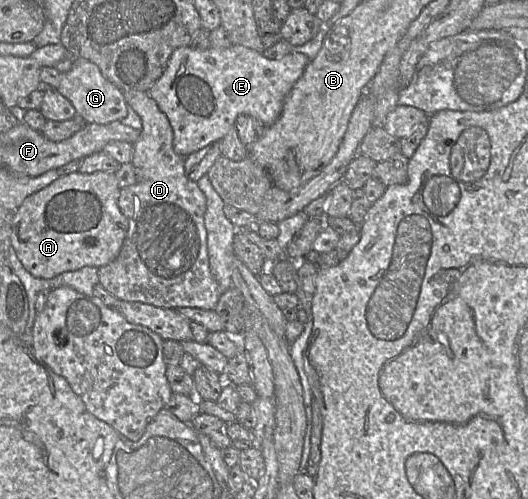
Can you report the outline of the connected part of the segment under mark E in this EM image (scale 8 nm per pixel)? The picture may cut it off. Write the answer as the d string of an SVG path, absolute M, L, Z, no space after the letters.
M241 45L205 50L179 47L149 94L170 122L174 151L185 158L223 139L241 114L258 119L265 127L275 123L286 97L309 62L306 55L297 52L272 60Z

